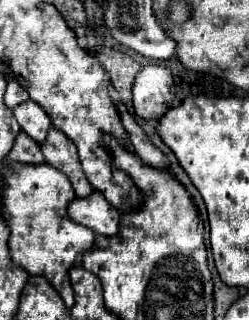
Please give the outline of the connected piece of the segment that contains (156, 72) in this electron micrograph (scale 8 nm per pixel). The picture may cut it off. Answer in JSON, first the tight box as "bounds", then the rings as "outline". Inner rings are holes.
{"bounds":[132,66,174,120],"outline":[[[142,66],[132,84],[134,110],[146,120],[156,120],[174,106],[174,80],[166,66]]]}

